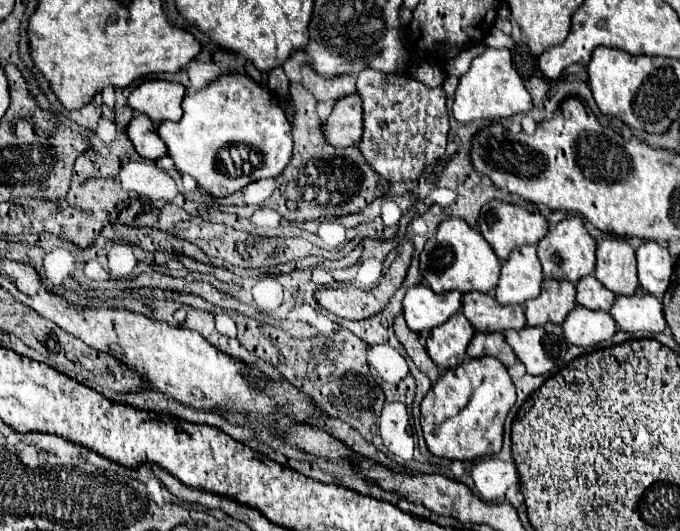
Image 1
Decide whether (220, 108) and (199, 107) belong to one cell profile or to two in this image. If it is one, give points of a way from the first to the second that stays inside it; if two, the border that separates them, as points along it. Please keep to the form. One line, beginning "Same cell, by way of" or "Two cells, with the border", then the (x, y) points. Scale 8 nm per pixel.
Same cell, by way of (210, 108)

